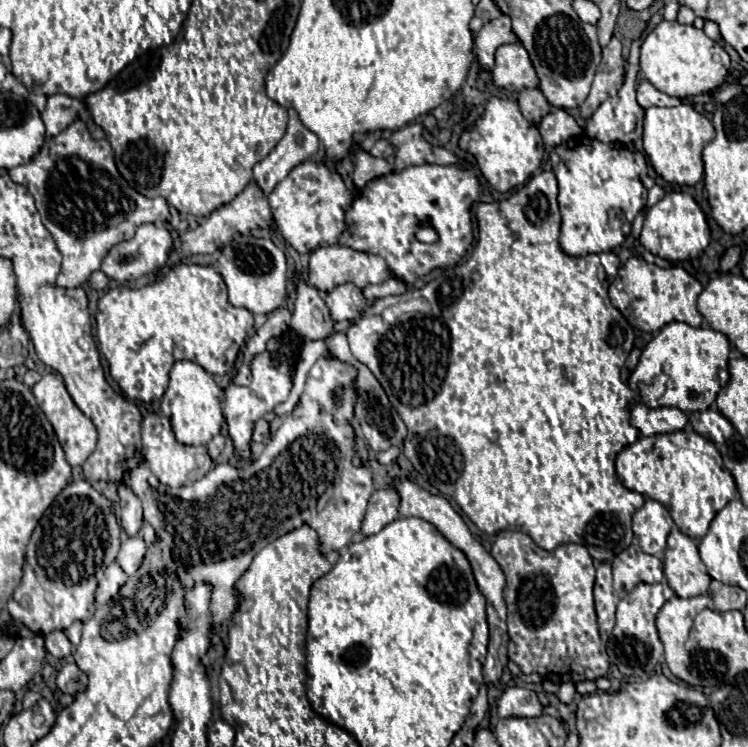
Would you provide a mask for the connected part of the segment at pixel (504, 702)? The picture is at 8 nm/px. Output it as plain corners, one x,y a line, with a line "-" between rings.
508,687
498,701
498,717
540,717
544,705
538,695
524,687

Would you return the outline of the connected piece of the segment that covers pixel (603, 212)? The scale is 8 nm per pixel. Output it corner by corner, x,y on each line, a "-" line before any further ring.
578,135
550,153
552,169
558,179
558,203
562,213
560,247
564,253
578,257
590,253
612,251
622,245
632,231
632,221
646,203
642,179
647,175
643,152
620,143
600,143
586,135

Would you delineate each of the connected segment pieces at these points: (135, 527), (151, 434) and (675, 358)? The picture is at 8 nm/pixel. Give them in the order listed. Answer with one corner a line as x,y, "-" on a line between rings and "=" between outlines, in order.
124,483
118,485
118,497
120,497
120,507
122,507
122,527
130,537
134,537
142,527
140,499
136,499
136,493
=
148,413
142,419
142,457
150,465
152,473
160,479
160,483
168,487
180,487
180,485
192,485
200,477
204,477
210,467
214,465
208,449
204,445
182,445
176,441
172,423
166,415
160,413
=
668,323
660,333
646,345
638,367
630,375
630,385
640,383
652,385
654,377
666,373
670,381
666,383
666,393
658,399
660,407
678,407
682,411
706,411
714,401
720,389
730,381
728,362
730,343
724,333
718,333
710,327
690,327
688,323

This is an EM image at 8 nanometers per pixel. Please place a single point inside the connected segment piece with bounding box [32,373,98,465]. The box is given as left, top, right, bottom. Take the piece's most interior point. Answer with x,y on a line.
77,434

